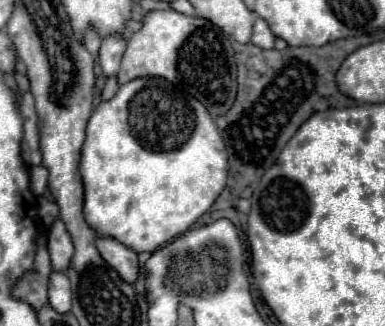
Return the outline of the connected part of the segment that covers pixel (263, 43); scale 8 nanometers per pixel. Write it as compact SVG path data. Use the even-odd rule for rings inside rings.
M258 18L254 24L254 32L252 32L252 44L256 44L258 48L274 48L274 34L270 32L268 24Z

